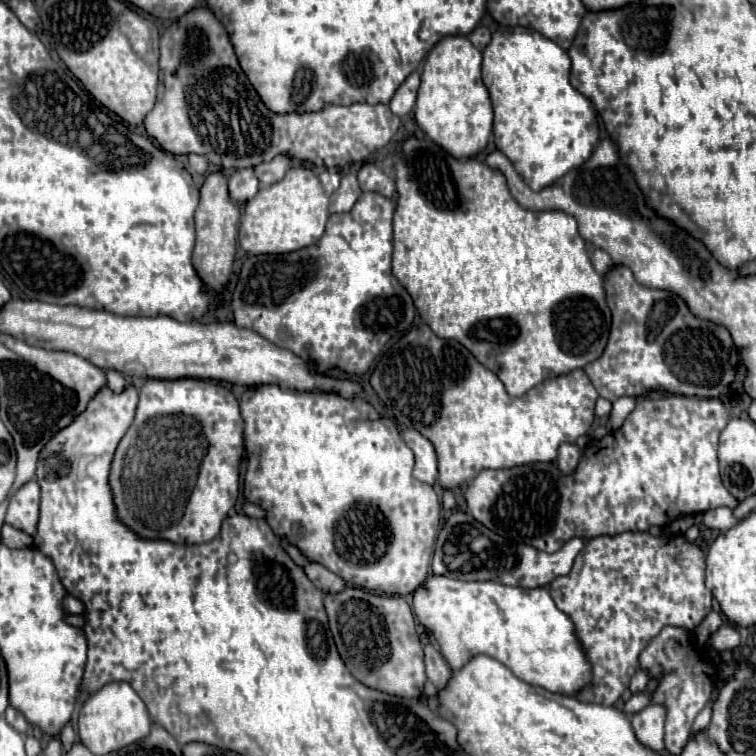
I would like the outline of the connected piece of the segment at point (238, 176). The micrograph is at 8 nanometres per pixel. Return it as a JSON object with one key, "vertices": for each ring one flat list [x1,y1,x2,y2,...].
{"vertices":[[254,168,234,170,230,176,230,198,244,206,258,192,258,180]]}

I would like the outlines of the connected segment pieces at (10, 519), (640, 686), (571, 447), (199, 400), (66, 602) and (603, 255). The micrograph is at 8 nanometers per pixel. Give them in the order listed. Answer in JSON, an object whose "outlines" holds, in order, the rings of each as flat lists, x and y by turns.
{"outlines":[[[30,480,10,498,6,524,34,536,38,526,38,506,40,506,40,486,36,480]],[[638,668,636,674,634,674,632,680,630,680,630,690,632,690,634,694,638,694,638,692,642,692,642,690,646,688,646,684,648,684,648,670]],[[562,444,560,446,560,452,558,452,558,468,560,472,568,474,568,472,574,472,578,462,580,462,580,448,576,444]],[[200,378,146,380,146,384,140,390,136,418,134,418,132,426,128,428,128,432,124,434,124,438,120,440,114,460,112,460,112,468,110,468,108,484,112,488,116,516,120,516,122,524,128,524,128,528,132,528,138,536,144,536,148,540,168,540,172,544,204,544,204,542,214,540,220,532,222,520,226,518,228,510,236,504,236,498,238,498,238,462,242,458,242,452,244,452,244,422,240,416,238,400,234,398,234,394,228,388,224,388,212,380,200,380]],[[67,595,62,601,62,607,69,614,81,615,85,612,83,603,80,600,69,595]],[[596,248,592,254,592,265,596,268,596,272,598,272,598,274,606,274,606,272,608,272,608,268,612,266,612,258,608,256,608,252,604,252,604,250]]]}

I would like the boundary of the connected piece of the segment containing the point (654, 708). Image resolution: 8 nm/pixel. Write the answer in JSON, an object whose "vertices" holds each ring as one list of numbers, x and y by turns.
{"vertices":[[648,704,644,710,632,714,634,732,644,746,664,750,664,718,666,708,662,704]]}

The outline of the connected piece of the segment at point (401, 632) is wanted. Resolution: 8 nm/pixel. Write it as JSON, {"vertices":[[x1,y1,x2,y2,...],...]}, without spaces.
{"vertices":[[362,588,326,594,326,614,340,658,364,686,402,698,420,698,426,684,424,648,410,606,402,596,378,596]]}

